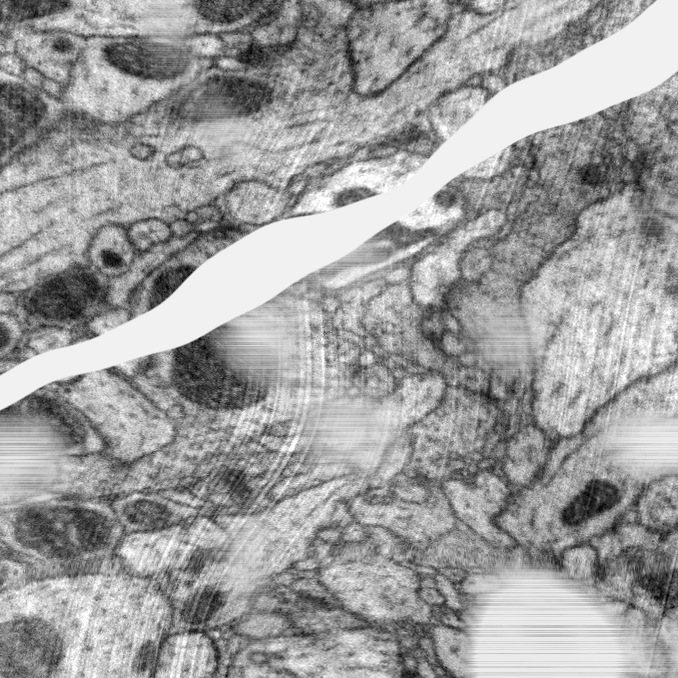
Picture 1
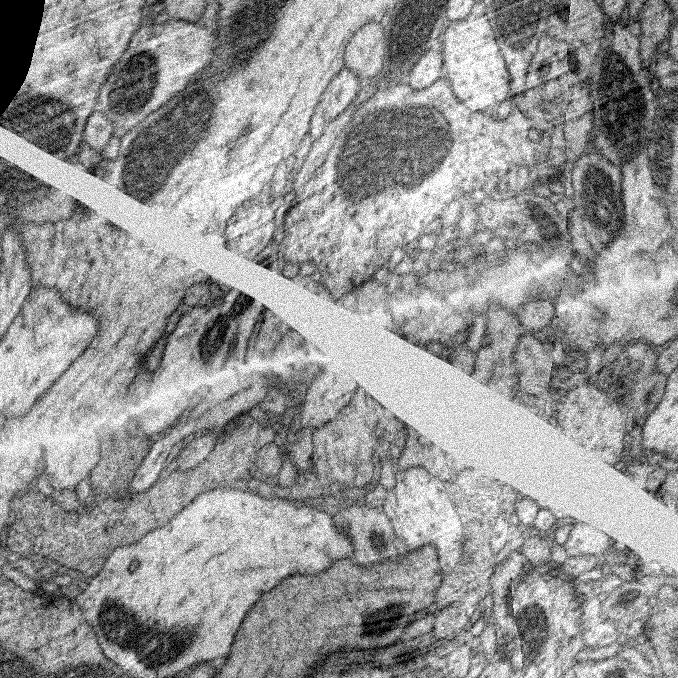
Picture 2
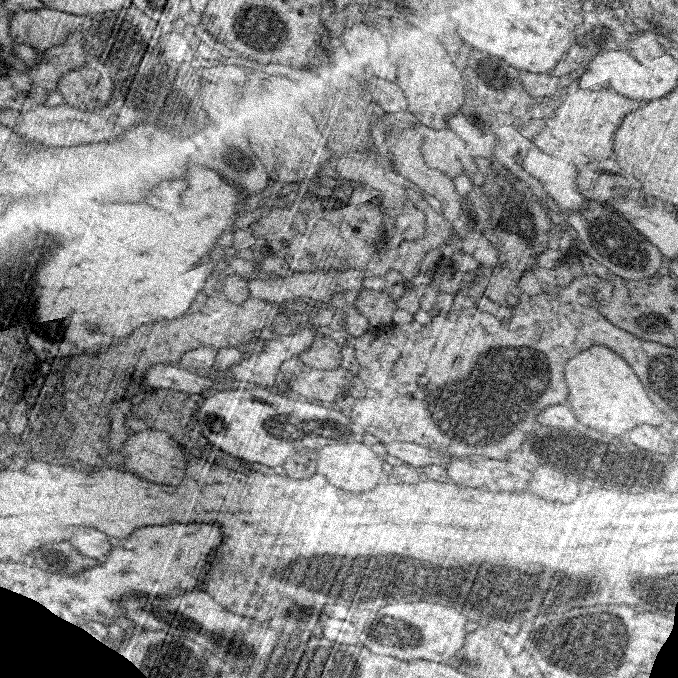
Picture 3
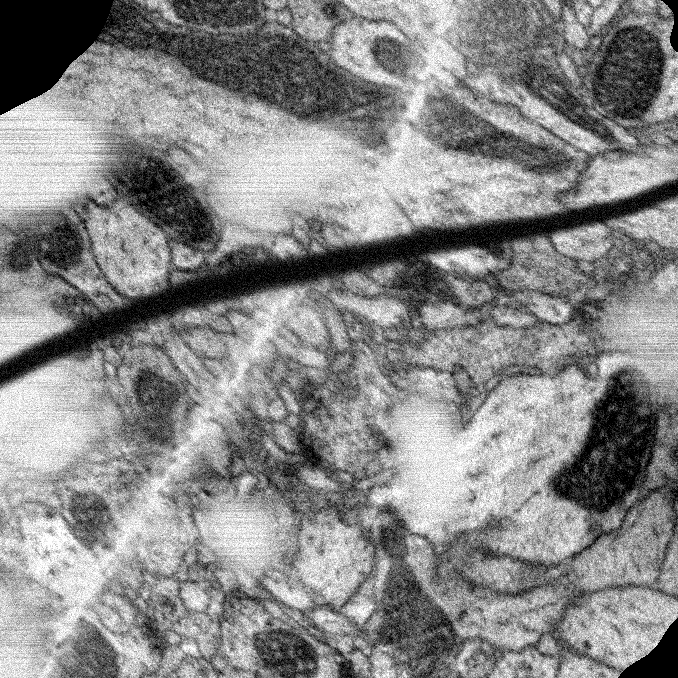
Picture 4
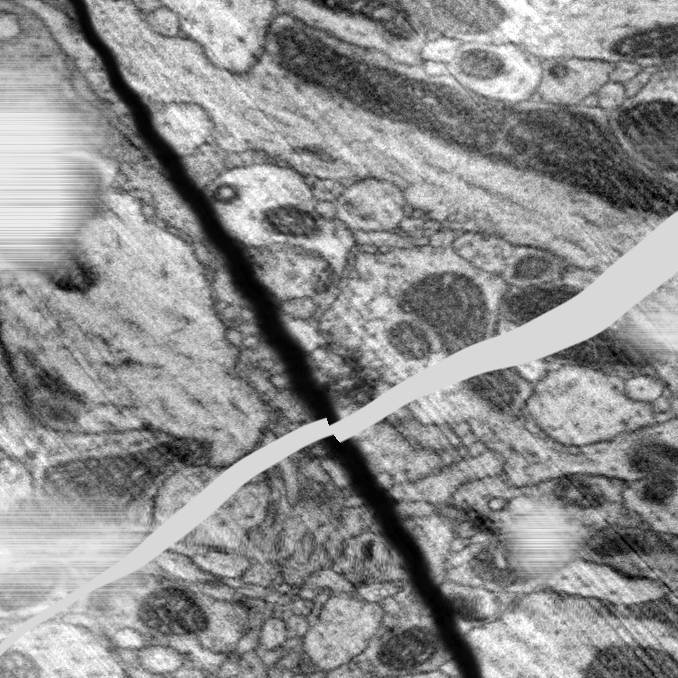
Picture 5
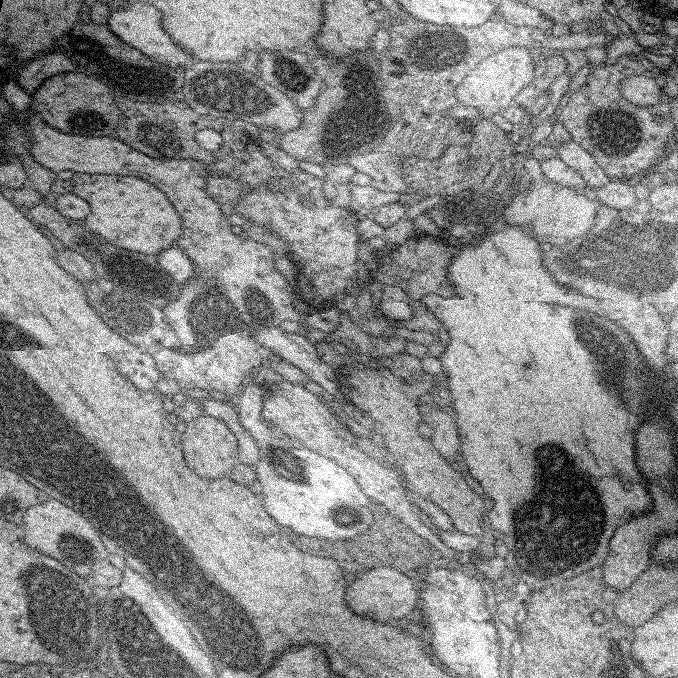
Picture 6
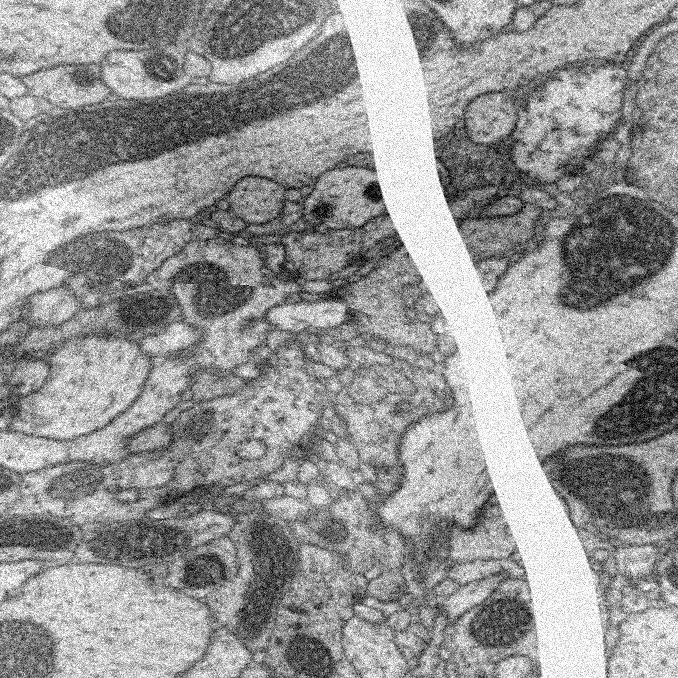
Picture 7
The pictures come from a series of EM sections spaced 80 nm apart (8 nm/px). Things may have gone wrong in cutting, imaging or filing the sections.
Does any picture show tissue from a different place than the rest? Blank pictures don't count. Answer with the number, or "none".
none

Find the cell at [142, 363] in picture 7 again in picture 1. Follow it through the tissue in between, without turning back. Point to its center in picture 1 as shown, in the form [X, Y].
[136, 429]

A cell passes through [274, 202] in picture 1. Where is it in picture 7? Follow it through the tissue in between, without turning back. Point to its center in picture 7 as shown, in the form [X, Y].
[257, 201]

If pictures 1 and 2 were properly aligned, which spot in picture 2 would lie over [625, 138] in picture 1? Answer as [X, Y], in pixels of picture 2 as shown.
[27, 581]

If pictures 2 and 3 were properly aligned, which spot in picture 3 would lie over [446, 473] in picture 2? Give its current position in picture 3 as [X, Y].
[341, 156]

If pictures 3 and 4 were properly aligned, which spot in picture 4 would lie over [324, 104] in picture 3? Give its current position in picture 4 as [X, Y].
[281, 550]

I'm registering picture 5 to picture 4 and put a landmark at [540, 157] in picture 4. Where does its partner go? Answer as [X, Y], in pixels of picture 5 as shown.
[312, 59]

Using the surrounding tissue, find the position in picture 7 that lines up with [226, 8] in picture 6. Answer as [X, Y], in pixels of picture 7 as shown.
[98, 617]

